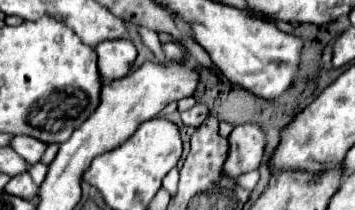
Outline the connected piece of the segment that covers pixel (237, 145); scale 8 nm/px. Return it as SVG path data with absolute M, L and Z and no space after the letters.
M242 124L232 130L228 136L228 156L224 162L224 174L238 178L240 174L252 172L258 168L266 144L266 136L256 124Z

